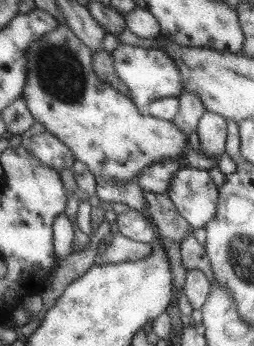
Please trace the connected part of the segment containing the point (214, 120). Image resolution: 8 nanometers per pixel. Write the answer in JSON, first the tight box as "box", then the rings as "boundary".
{"box":[197,111,228,157],"boundary":[[[206,111],[199,121],[197,133],[202,151],[217,157],[225,150],[228,136],[228,122],[221,115]]]}

